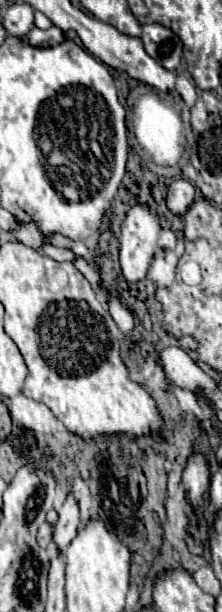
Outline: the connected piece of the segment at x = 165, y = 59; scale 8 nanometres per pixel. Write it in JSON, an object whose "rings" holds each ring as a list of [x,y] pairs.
{"rings":[[[157,23],[143,25],[141,31],[143,31],[141,41],[147,55],[153,57],[157,63],[161,63],[161,67],[169,71],[177,69],[183,55],[181,39],[171,29],[165,29],[163,25],[157,25]]]}

